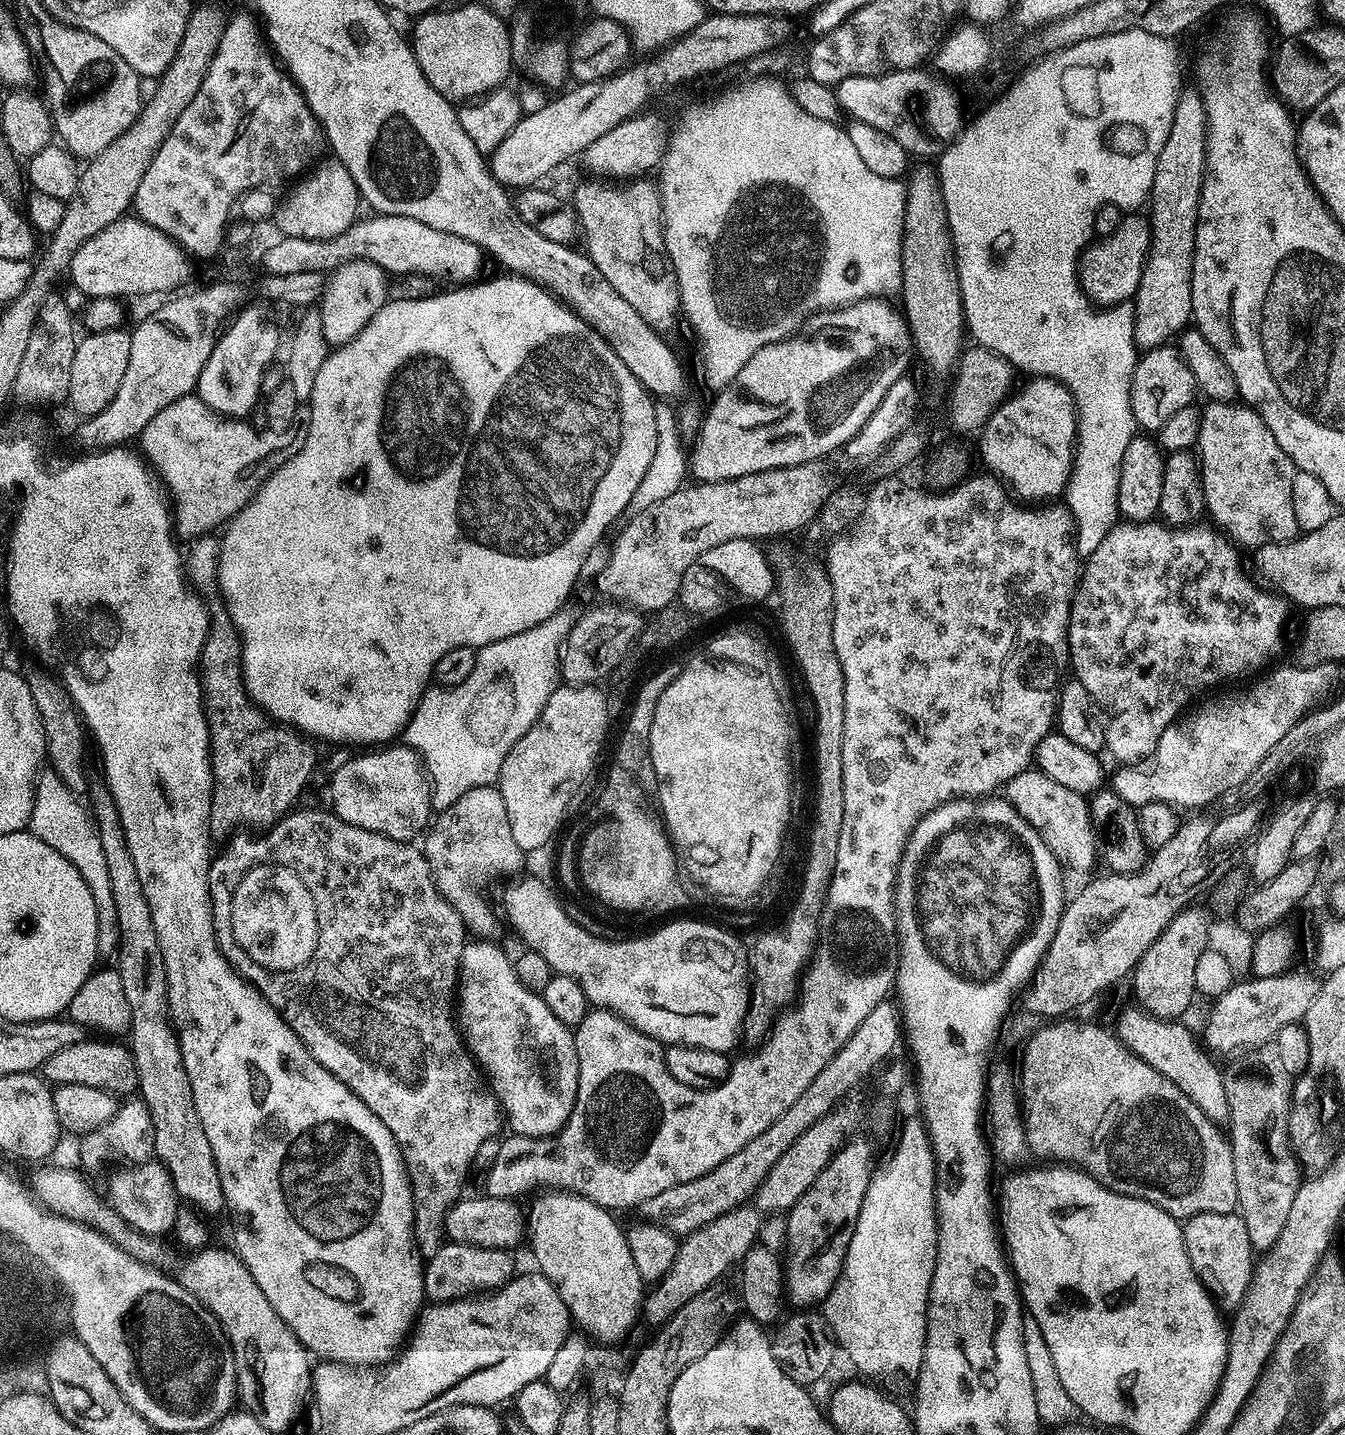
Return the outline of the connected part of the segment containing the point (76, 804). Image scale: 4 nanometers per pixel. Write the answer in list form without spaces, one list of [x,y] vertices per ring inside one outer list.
[[[51,770],[41,771],[36,778],[36,797],[30,821],[30,830],[46,846],[58,850],[78,874],[82,874],[82,882],[90,886],[90,894],[94,894],[94,910],[98,910],[98,953],[101,957],[111,957],[120,944],[118,934],[118,914],[114,910],[114,893],[110,891],[110,873],[106,870],[106,857],[102,854],[102,838],[98,838],[96,821],[91,811],[80,805],[81,797],[72,792]]]

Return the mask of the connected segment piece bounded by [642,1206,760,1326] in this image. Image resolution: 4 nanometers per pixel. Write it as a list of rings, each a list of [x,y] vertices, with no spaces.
[[[741,1206],[732,1212],[714,1218],[706,1226],[694,1230],[679,1241],[676,1257],[670,1270],[655,1285],[656,1288],[644,1297],[643,1319],[649,1320],[652,1326],[664,1324],[682,1305],[690,1302],[703,1288],[711,1288],[719,1276],[735,1269],[753,1244],[757,1243],[760,1234],[758,1215],[752,1206]]]

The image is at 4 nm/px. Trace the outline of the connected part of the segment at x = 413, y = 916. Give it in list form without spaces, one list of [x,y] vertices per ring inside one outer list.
[[[297,810],[289,811],[288,815],[283,816],[283,818],[272,825],[271,828],[267,829],[263,834],[256,836],[260,841],[260,848],[256,848],[256,841],[252,844],[252,860],[256,860],[256,856],[260,856],[260,860],[264,860],[264,856],[268,856],[269,864],[281,864],[283,867],[288,867],[305,883],[306,890],[310,892],[310,898],[312,899],[314,906],[320,904],[320,918],[317,920],[317,942],[320,944],[320,960],[316,960],[316,964],[320,964],[320,968],[316,968],[316,976],[320,976],[320,980],[324,980],[324,976],[332,976],[332,972],[348,972],[348,980],[356,980],[356,1016],[324,1016],[324,1020],[300,1020],[300,1026],[298,1026],[296,1033],[298,1034],[298,1038],[310,1050],[312,1057],[316,1059],[327,1072],[334,1074],[334,1078],[341,1080],[342,1083],[344,1083],[344,1085],[346,1085],[382,1123],[384,1123],[386,1130],[390,1130],[390,1134],[395,1138],[397,1144],[400,1145],[400,1157],[403,1158],[404,1169],[408,1172],[408,1183],[412,1185],[412,1201],[414,1202],[414,1222],[412,1223],[412,1229],[414,1230],[414,1238],[416,1239],[416,1251],[420,1253],[421,1257],[427,1258],[434,1254],[438,1254],[440,1247],[446,1243],[444,1234],[446,1214],[454,1205],[456,1205],[456,1201],[461,1199],[463,1192],[460,1191],[464,1188],[464,1179],[468,1176],[468,1167],[470,1169],[473,1167],[478,1150],[482,1146],[482,1142],[493,1139],[493,1137],[497,1135],[496,1131],[499,1130],[500,1124],[502,1128],[502,1109],[496,1099],[496,1095],[492,1093],[491,1088],[488,1086],[487,1079],[482,1075],[480,1065],[477,1064],[472,1053],[468,1051],[462,1039],[462,1033],[458,1027],[457,1021],[454,1019],[454,997],[458,992],[460,959],[464,953],[464,946],[466,943],[466,937],[464,937],[466,925],[464,920],[460,917],[459,912],[456,911],[456,907],[448,900],[445,900],[443,894],[436,888],[436,884],[432,880],[432,871],[428,865],[428,859],[424,857],[423,851],[421,851],[415,843],[409,841],[396,841],[394,838],[383,836],[381,833],[371,832],[370,830],[361,828],[361,826],[351,825],[350,822],[343,821],[342,818],[336,816],[332,810],[326,810],[326,812],[296,811]]]

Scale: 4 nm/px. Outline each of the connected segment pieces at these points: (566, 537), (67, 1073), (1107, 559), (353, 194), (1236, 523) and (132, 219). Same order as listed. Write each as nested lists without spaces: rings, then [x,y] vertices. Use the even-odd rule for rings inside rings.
[[[500,274],[500,275],[504,275],[504,276],[500,276],[500,277],[498,277],[498,278],[497,278],[497,280],[488,280],[488,281],[486,281],[486,282],[485,282],[485,284],[480,284],[480,283],[481,283],[481,282],[473,282],[473,283],[471,283],[471,284],[469,284],[469,285],[467,285],[467,286],[456,286],[456,287],[453,287],[453,288],[452,288],[452,289],[451,289],[451,290],[448,290],[448,291],[452,291],[452,292],[444,292],[444,291],[441,291],[441,292],[440,292],[440,293],[439,293],[439,294],[437,294],[437,295],[435,295],[435,296],[431,296],[431,297],[430,297],[430,298],[422,298],[422,299],[421,299],[421,300],[419,300],[419,301],[418,301],[418,302],[402,302],[402,301],[401,301],[401,300],[389,300],[389,301],[388,301],[388,303],[386,303],[386,304],[384,304],[384,305],[383,305],[383,306],[382,306],[382,310],[378,310],[378,314],[374,314],[374,318],[370,318],[370,322],[366,322],[366,326],[362,326],[362,330],[361,330],[361,331],[360,331],[360,333],[358,333],[358,334],[357,334],[357,336],[355,336],[355,337],[354,337],[354,339],[352,339],[352,340],[350,340],[350,341],[348,341],[348,342],[346,342],[346,343],[345,343],[345,344],[342,344],[342,345],[339,345],[339,346],[336,346],[336,347],[333,347],[333,348],[332,348],[332,349],[331,349],[331,351],[329,351],[329,353],[328,353],[328,356],[327,356],[327,357],[326,357],[326,358],[325,358],[325,361],[324,361],[324,362],[322,362],[322,366],[321,366],[321,369],[320,369],[320,370],[318,370],[318,374],[317,374],[317,377],[316,377],[316,378],[314,378],[314,386],[313,386],[313,392],[312,392],[312,396],[311,396],[311,397],[309,397],[309,399],[308,399],[308,400],[307,400],[307,401],[306,401],[306,407],[307,407],[307,408],[309,408],[309,409],[310,409],[310,410],[311,410],[311,411],[312,411],[312,413],[311,413],[311,414],[310,414],[310,422],[309,422],[309,423],[308,423],[308,433],[307,433],[307,434],[306,434],[306,442],[302,442],[302,446],[301,446],[301,447],[300,447],[300,449],[299,449],[299,450],[298,450],[298,454],[294,454],[294,455],[293,455],[293,456],[291,456],[291,458],[289,458],[289,459],[288,459],[288,460],[287,460],[287,462],[285,462],[285,464],[282,464],[282,465],[280,465],[280,467],[278,467],[278,468],[275,468],[275,470],[274,470],[274,471],[273,471],[273,472],[272,472],[272,473],[270,473],[270,475],[269,475],[269,476],[268,476],[268,477],[266,477],[266,478],[265,478],[265,479],[264,479],[264,482],[263,482],[263,484],[261,484],[261,485],[260,485],[260,487],[259,487],[259,488],[257,488],[257,490],[256,490],[256,492],[255,492],[255,493],[253,493],[253,495],[252,495],[252,499],[251,499],[251,500],[249,500],[249,502],[248,502],[248,504],[247,504],[247,505],[245,505],[245,507],[244,507],[244,508],[243,508],[243,509],[241,509],[241,511],[240,511],[240,512],[239,512],[239,513],[237,513],[237,515],[236,515],[236,516],[233,516],[233,517],[232,517],[232,519],[231,519],[231,520],[229,520],[229,521],[228,521],[228,523],[227,523],[227,525],[226,525],[226,527],[225,527],[225,528],[224,528],[224,529],[223,529],[223,532],[222,532],[222,535],[221,535],[221,536],[220,536],[220,537],[219,537],[219,541],[220,541],[220,561],[219,561],[219,562],[218,562],[218,574],[219,574],[219,575],[220,575],[220,582],[219,582],[219,585],[220,585],[220,595],[221,595],[221,596],[223,596],[223,597],[224,597],[224,605],[226,605],[226,606],[227,606],[227,607],[228,607],[228,613],[229,613],[229,614],[230,614],[230,618],[231,618],[231,619],[232,619],[232,621],[233,621],[233,622],[234,622],[234,626],[235,626],[235,627],[236,627],[236,630],[237,630],[237,632],[239,632],[239,633],[240,633],[240,666],[241,666],[241,669],[242,669],[242,675],[243,675],[243,678],[244,678],[244,688],[245,688],[245,690],[246,690],[246,691],[248,691],[248,697],[249,697],[249,698],[251,698],[251,699],[252,699],[252,703],[253,703],[253,704],[255,704],[255,705],[256,705],[256,707],[257,707],[257,708],[259,708],[259,709],[260,709],[260,711],[261,711],[261,712],[263,712],[263,713],[265,713],[265,714],[267,714],[267,715],[268,715],[268,716],[269,716],[269,717],[271,717],[271,719],[272,719],[272,720],[273,720],[273,721],[275,721],[275,723],[276,723],[276,724],[277,724],[277,725],[280,725],[280,726],[287,726],[287,727],[289,727],[289,728],[291,728],[291,729],[293,729],[293,730],[295,730],[295,731],[296,731],[296,732],[297,732],[297,733],[300,733],[300,734],[303,734],[303,735],[304,735],[304,736],[305,736],[305,737],[308,737],[308,738],[311,738],[311,739],[312,739],[312,740],[313,740],[313,741],[316,741],[316,740],[325,740],[325,742],[326,742],[326,743],[328,743],[328,744],[372,744],[372,745],[368,745],[368,746],[384,746],[384,745],[387,745],[387,744],[388,744],[388,743],[389,743],[389,742],[392,742],[392,741],[395,741],[395,740],[396,740],[396,739],[397,739],[397,738],[395,738],[395,736],[397,736],[397,737],[399,737],[399,736],[400,736],[400,735],[401,735],[401,733],[403,733],[403,731],[404,731],[404,729],[405,729],[405,728],[407,728],[407,727],[408,727],[408,723],[409,723],[409,722],[410,722],[410,718],[411,718],[411,717],[412,717],[412,715],[413,715],[413,714],[414,714],[414,710],[415,710],[415,709],[416,709],[416,707],[417,707],[417,706],[418,706],[418,702],[419,702],[419,701],[420,701],[420,700],[421,700],[421,698],[423,698],[423,696],[424,696],[424,693],[425,693],[425,691],[426,691],[426,689],[427,689],[427,688],[428,688],[428,687],[429,687],[429,685],[431,685],[431,684],[432,684],[432,683],[433,683],[433,678],[432,678],[432,671],[433,671],[433,670],[434,670],[434,666],[435,666],[435,665],[436,665],[436,663],[437,663],[437,662],[438,662],[438,658],[442,658],[442,654],[446,654],[446,650],[454,650],[454,649],[455,649],[455,648],[457,648],[457,647],[458,647],[458,646],[470,646],[470,647],[471,647],[471,648],[474,648],[474,649],[477,649],[477,650],[479,650],[479,649],[481,649],[481,648],[484,648],[484,647],[486,647],[486,645],[488,645],[488,644],[489,644],[489,643],[490,643],[490,642],[498,642],[498,641],[499,641],[499,640],[501,640],[501,639],[502,639],[502,638],[510,638],[510,637],[511,637],[511,636],[513,636],[513,635],[514,635],[514,634],[522,634],[522,630],[530,630],[530,629],[531,629],[531,628],[533,628],[533,627],[534,627],[534,626],[538,626],[538,625],[539,625],[539,624],[541,624],[541,623],[542,623],[542,622],[546,622],[546,618],[550,618],[550,617],[551,617],[551,616],[552,616],[552,615],[554,615],[554,614],[555,614],[555,613],[556,613],[556,612],[558,612],[558,611],[561,611],[561,609],[563,609],[563,608],[564,608],[564,607],[565,607],[565,605],[564,605],[564,603],[566,603],[566,602],[567,602],[567,600],[568,600],[568,595],[570,595],[570,594],[571,594],[571,592],[572,592],[572,587],[574,587],[574,586],[575,586],[575,584],[576,584],[576,579],[578,579],[578,578],[579,578],[579,576],[580,576],[580,571],[582,571],[582,570],[583,570],[583,568],[584,568],[584,563],[586,563],[586,562],[587,562],[587,560],[588,560],[588,555],[590,555],[590,554],[591,554],[591,552],[592,552],[592,551],[594,551],[594,550],[595,550],[595,548],[596,548],[596,543],[598,543],[598,542],[599,542],[599,540],[600,540],[600,539],[602,539],[602,538],[603,538],[603,536],[604,536],[604,535],[606,535],[606,534],[607,534],[607,532],[608,532],[608,527],[610,527],[610,526],[611,526],[611,524],[612,524],[612,523],[614,523],[614,522],[615,522],[615,520],[616,520],[616,519],[618,519],[618,518],[619,518],[619,516],[620,516],[620,514],[621,514],[621,513],[622,513],[622,512],[623,512],[623,511],[624,511],[624,510],[625,510],[625,509],[626,509],[626,511],[627,511],[627,510],[628,510],[628,509],[629,509],[629,506],[630,506],[630,503],[631,503],[631,501],[632,501],[632,495],[633,495],[633,493],[635,493],[635,492],[636,492],[636,490],[637,490],[637,488],[638,488],[638,482],[642,482],[642,478],[643,478],[643,477],[644,477],[644,474],[645,474],[645,472],[646,472],[646,470],[647,470],[647,469],[648,469],[648,467],[649,467],[649,466],[650,466],[650,458],[652,458],[652,457],[653,457],[653,456],[654,456],[654,446],[655,446],[655,445],[656,445],[656,439],[657,439],[657,438],[658,438],[658,426],[657,426],[657,425],[656,425],[656,413],[657,413],[657,411],[658,411],[658,408],[657,408],[657,405],[656,405],[656,406],[654,406],[654,405],[652,405],[652,403],[654,403],[654,400],[653,400],[653,397],[652,397],[652,396],[651,396],[651,395],[650,395],[650,394],[649,394],[649,392],[648,392],[648,391],[646,391],[646,390],[645,390],[645,388],[643,388],[643,387],[642,387],[642,386],[641,386],[641,384],[640,384],[640,383],[639,383],[639,382],[638,382],[638,378],[634,378],[634,374],[630,374],[630,370],[626,370],[626,366],[622,366],[622,358],[618,358],[618,354],[614,354],[614,350],[610,350],[610,346],[609,346],[609,345],[608,345],[608,344],[607,344],[607,343],[606,343],[606,342],[605,342],[605,340],[603,340],[603,338],[602,338],[602,337],[600,337],[600,335],[598,335],[598,333],[596,333],[596,331],[595,331],[595,330],[594,330],[594,329],[592,329],[592,328],[591,328],[591,326],[590,326],[590,325],[588,325],[588,323],[586,323],[586,322],[585,322],[585,321],[584,321],[584,319],[583,319],[583,318],[581,318],[581,316],[578,316],[578,315],[576,315],[576,313],[575,313],[575,312],[573,312],[573,311],[572,311],[572,309],[571,309],[571,308],[569,308],[569,307],[568,307],[568,305],[566,305],[566,304],[562,304],[562,303],[560,303],[560,301],[559,301],[559,300],[557,300],[557,299],[556,299],[556,297],[555,297],[555,296],[553,296],[553,295],[552,295],[552,293],[550,293],[550,292],[548,292],[548,291],[547,291],[547,290],[545,290],[545,288],[540,288],[540,287],[538,287],[538,286],[537,286],[537,284],[536,284],[536,283],[534,283],[534,282],[533,282],[533,280],[526,280],[526,279],[524,279],[524,277],[523,277],[523,276],[517,276],[517,275],[515,275],[515,274]]]
[[[82,1038],[76,1044],[66,1046],[66,1050],[58,1050],[54,1058],[50,1058],[44,1064],[42,1075],[45,1080],[53,1085],[73,1084],[74,1086],[94,1086],[94,1090],[106,1090],[117,1098],[128,1098],[139,1089],[138,1070],[132,1057],[131,1047],[120,1045],[108,1038]]]
[[[1117,522],[1113,524],[1106,536],[1102,538],[1102,542],[1098,542],[1098,548],[1083,561],[1076,592],[1072,596],[1071,618],[1068,619],[1069,665],[1071,671],[1074,670],[1073,677],[1078,682],[1082,682],[1082,686],[1086,686],[1086,694],[1090,694],[1097,709],[1106,717],[1104,742],[1107,751],[1112,751],[1113,758],[1120,760],[1116,762],[1124,766],[1139,765],[1139,760],[1147,761],[1155,753],[1158,738],[1162,738],[1165,730],[1176,723],[1181,713],[1189,707],[1187,704],[1195,696],[1202,695],[1207,688],[1216,688],[1219,684],[1230,680],[1252,675],[1255,677],[1276,662],[1271,660],[1278,659],[1280,651],[1284,648],[1284,623],[1288,620],[1288,607],[1290,607],[1289,601],[1283,595],[1268,596],[1266,589],[1259,588],[1244,573],[1244,564],[1240,561],[1241,549],[1236,547],[1223,531],[1212,526],[1207,528],[1202,524],[1204,522],[1192,522],[1187,526],[1173,526],[1168,522],[1159,523]]]
[[[321,159],[311,171],[301,175],[292,186],[288,197],[284,201],[281,199],[275,205],[274,223],[280,227],[278,230],[280,236],[329,240],[356,223],[358,219],[356,211],[362,208],[360,191],[354,178],[350,178],[350,170],[346,170],[346,166],[342,166],[340,160]]]
[[[1208,402],[1205,405],[1200,413],[1195,451],[1200,462],[1207,515],[1212,515],[1216,519],[1215,525],[1223,528],[1237,545],[1245,549],[1257,550],[1264,544],[1295,539],[1298,529],[1290,490],[1294,490],[1294,478],[1298,471],[1296,463],[1286,454],[1286,450],[1282,450],[1282,446],[1278,446],[1278,438],[1270,434],[1270,426],[1262,422],[1253,408],[1240,402]]]
[[[128,214],[110,222],[106,230],[94,234],[94,238],[78,249],[72,259],[70,284],[82,290],[88,298],[156,296],[159,292],[172,294],[179,289],[176,288],[179,284],[187,282],[188,263],[188,253],[175,240],[135,215]]]

